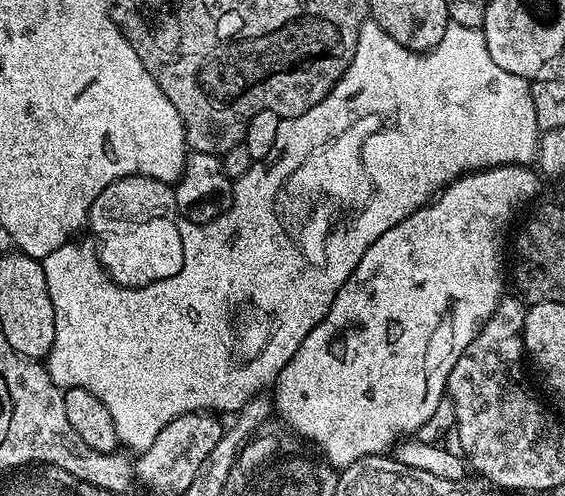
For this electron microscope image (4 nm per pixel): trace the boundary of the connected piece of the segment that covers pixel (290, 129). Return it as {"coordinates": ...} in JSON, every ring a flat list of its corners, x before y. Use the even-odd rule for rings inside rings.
{"coordinates":[[371,18,365,20,362,30,358,34,358,46,354,50,352,64,346,70,346,74,334,85,330,90,330,94,326,94,326,98,322,102,318,102,318,106,310,106,310,110,306,110,306,114,301,116,289,116,281,119,278,126,278,139,274,141,274,150,270,150,270,154,266,154,266,158,253,162,250,170,246,170,246,174,242,174,242,178,235,180,232,185,232,203,229,204,228,210,218,218,214,218,205,224,195,224,186,219,179,221,180,238,182,240,182,250,184,251,184,265,182,270,178,270,178,274,174,274,173,277,166,278,165,280,154,281,144,288,123,288,117,285,108,276,108,273,105,272,103,265,100,263,99,255,94,251,93,245,91,243,89,243,90,245,76,244,80,242,63,244,61,248,54,250,54,254,50,254,42,262,44,273,46,274,46,286,50,290,50,302,54,302,54,346,46,358,46,367,50,378,62,390,69,388,90,390,90,394,94,394,94,398,98,398,98,402,102,402,102,406,106,406,106,410,110,410,110,418,114,418,114,430,118,430,120,444,129,453,139,454,144,452,154,443,154,438,158,438,162,426,174,422,174,418,178,418,187,412,207,412,212,414,221,414,220,412,239,413,240,408,246,406,246,402,250,398,261,395,267,389,264,387,267,384,269,387,276,377,279,376,280,371,286,366,286,362,290,362,290,358,294,358,294,350,298,350,298,346,302,346,306,334,310,334,310,330,314,330,314,326,318,326,318,322,322,322,322,318,326,318,326,314,330,310,338,290,342,290,342,286,350,278,350,274,354,274,354,266,358,266,358,262,362,262,362,254,366,254,366,250,370,250,370,246,374,246,374,242,378,242,378,238,382,238,382,234,386,234,386,230,390,230,390,226,398,226,398,222,410,218,410,214,414,214,414,210,418,210,423,204,427,204,444,187,454,183,459,176,465,176,467,172,481,172,484,168,497,168,507,164,523,164,528,166,539,157,542,129,538,126,538,114,534,114,534,100,529,81,518,74,510,74,510,70,502,70,502,66,498,66,498,62,494,62,494,58,490,58,490,50,486,50,486,38,480,28,449,23,446,34,442,34,442,42,438,42,438,46,434,46,428,52,412,52,398,42,390,42,390,44,384,44,384,42,386,42,386,30,382,30,382,26,378,26,376,20],[380,46,386,46,390,50,390,54,382,58,382,54,378,52,378,50,382,50]]}

